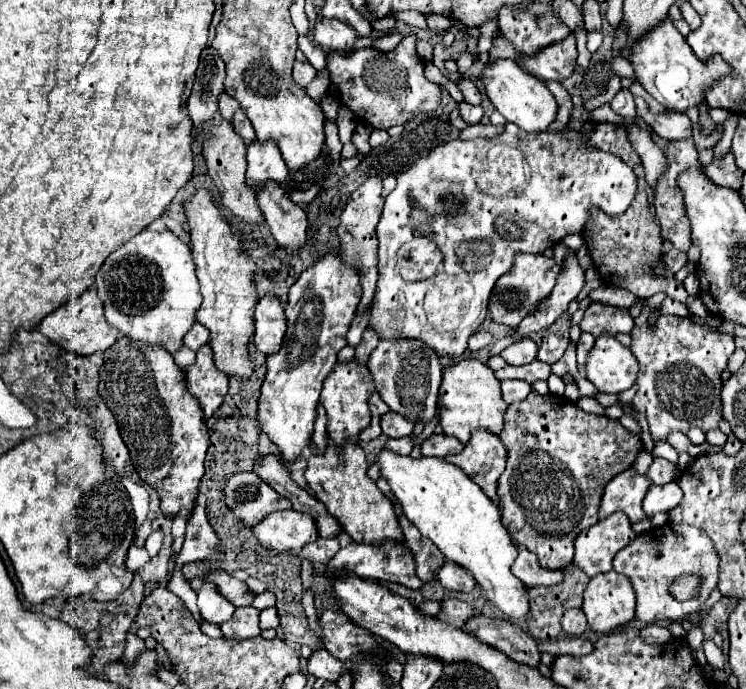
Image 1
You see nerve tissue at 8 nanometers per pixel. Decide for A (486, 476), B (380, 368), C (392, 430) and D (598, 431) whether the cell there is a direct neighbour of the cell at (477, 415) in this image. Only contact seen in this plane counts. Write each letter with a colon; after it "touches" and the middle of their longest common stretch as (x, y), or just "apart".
A: touches (479, 428)
B: touches (438, 389)
C: apart
D: touches (503, 420)

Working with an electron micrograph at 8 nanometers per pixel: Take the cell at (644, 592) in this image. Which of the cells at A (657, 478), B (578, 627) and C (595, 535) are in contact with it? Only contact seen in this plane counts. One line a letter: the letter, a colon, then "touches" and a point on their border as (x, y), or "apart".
A: apart
B: apart
C: touches (619, 550)

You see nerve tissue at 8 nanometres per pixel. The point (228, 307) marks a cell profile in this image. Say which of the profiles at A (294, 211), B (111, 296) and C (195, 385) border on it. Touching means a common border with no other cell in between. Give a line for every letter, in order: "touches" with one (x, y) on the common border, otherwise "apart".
A: apart
B: touches (197, 281)
C: touches (215, 364)

